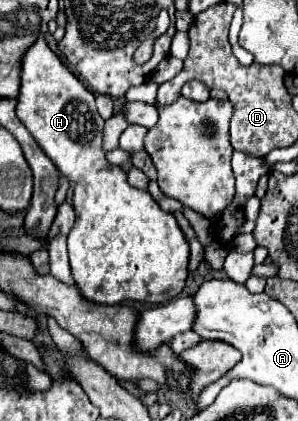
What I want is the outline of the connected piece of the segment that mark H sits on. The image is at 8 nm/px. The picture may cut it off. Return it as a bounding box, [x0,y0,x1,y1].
[16,38,188,304]

